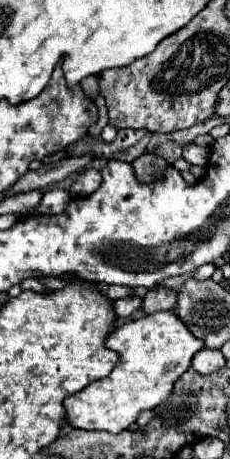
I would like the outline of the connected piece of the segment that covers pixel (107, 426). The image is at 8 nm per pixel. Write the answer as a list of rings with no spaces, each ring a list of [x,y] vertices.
[[[158,311],[140,319],[132,319],[126,325],[110,331],[104,345],[116,351],[120,361],[108,377],[92,381],[88,387],[64,401],[66,423],[74,429],[108,433],[120,433],[128,429],[140,411],[154,409],[166,401],[166,397],[170,397],[174,381],[190,367],[192,357],[204,347],[202,341],[186,331],[186,325],[178,321],[174,311]]]

